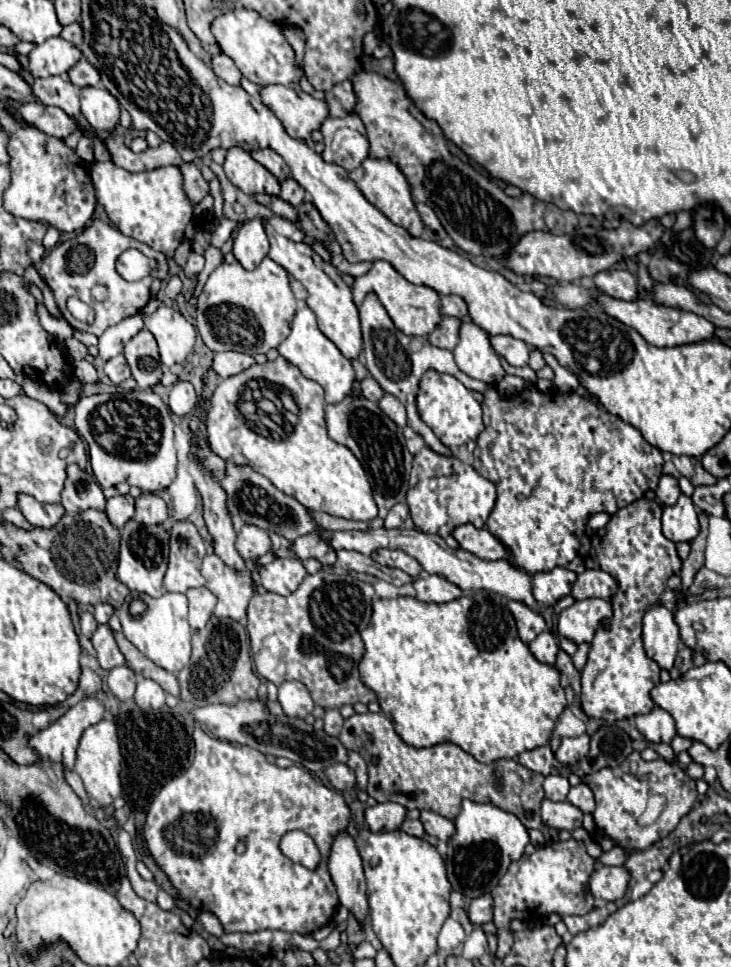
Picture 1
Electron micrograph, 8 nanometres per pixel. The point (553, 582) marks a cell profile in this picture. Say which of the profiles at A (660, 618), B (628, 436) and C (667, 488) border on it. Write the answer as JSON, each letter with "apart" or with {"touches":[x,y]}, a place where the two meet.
{"A":"apart","B":{"touches":[549,570]},"C":"apart"}

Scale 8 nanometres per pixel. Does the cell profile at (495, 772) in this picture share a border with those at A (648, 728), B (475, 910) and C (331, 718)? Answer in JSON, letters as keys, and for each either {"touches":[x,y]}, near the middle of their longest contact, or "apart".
{"A":"apart","B":"apart","C":{"touches":[341,728]}}

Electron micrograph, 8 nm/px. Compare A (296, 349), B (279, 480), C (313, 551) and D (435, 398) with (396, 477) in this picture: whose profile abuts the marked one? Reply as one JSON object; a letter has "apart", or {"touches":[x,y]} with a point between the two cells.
{"A":{"touches":[340,401]},"B":{"touches":[355,457]},"C":"apart","D":"apart"}

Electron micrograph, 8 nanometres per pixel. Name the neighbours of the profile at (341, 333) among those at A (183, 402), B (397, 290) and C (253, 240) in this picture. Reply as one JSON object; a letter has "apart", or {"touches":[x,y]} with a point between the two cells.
{"A":"apart","B":{"touches":[353,299]},"C":{"touches":[268,239]}}

